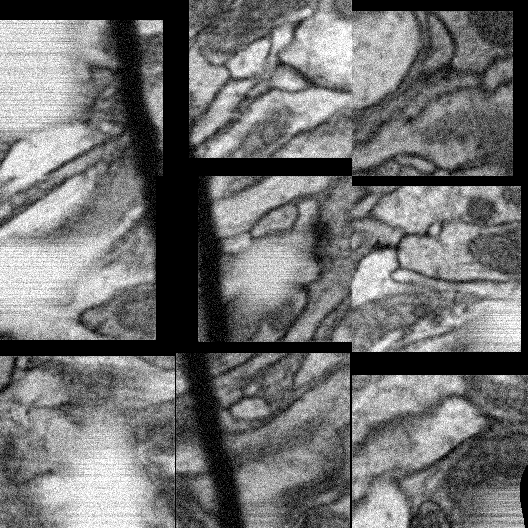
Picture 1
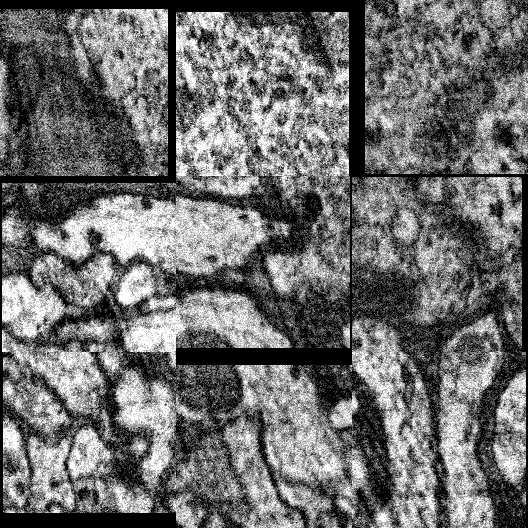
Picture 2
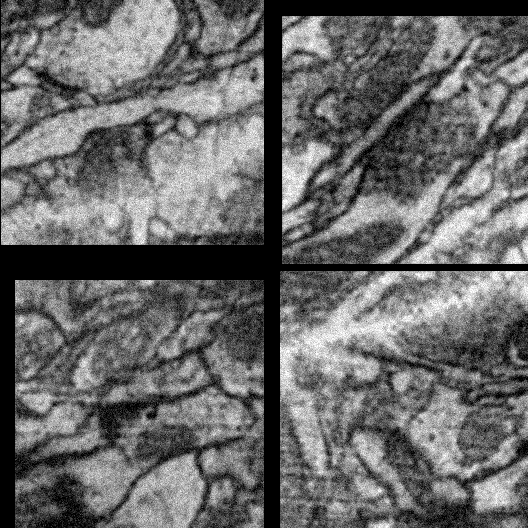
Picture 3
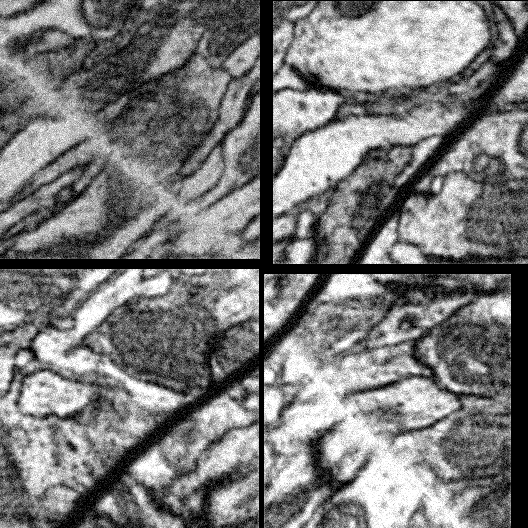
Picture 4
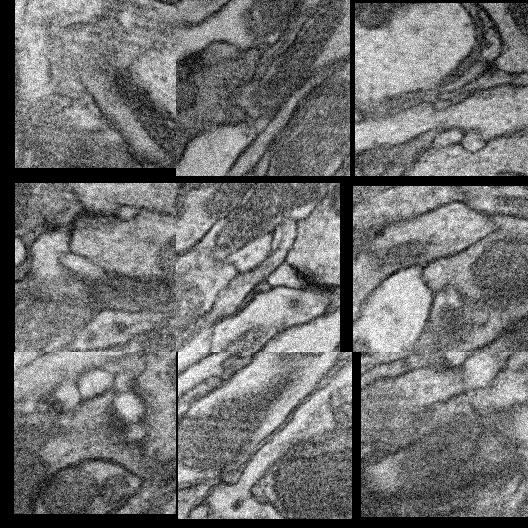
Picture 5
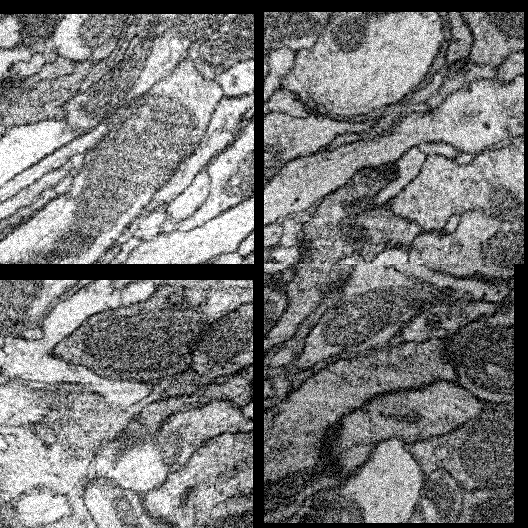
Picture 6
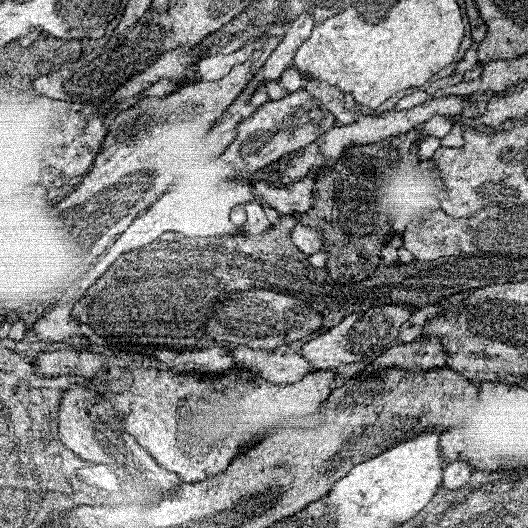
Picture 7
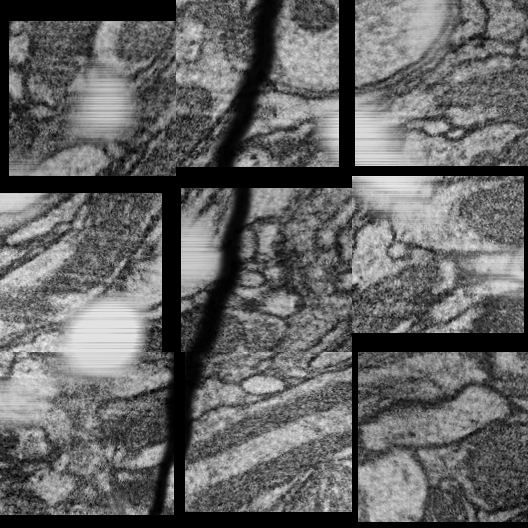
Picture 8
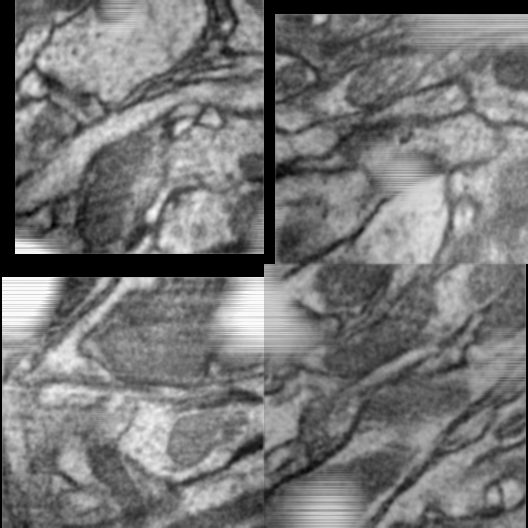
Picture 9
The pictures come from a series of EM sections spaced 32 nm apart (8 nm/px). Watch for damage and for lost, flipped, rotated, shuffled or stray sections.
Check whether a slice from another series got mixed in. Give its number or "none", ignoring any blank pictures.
2

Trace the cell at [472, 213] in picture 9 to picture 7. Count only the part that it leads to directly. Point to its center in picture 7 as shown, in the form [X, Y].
[457, 475]

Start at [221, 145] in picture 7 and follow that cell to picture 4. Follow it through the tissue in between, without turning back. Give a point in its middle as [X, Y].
[205, 180]

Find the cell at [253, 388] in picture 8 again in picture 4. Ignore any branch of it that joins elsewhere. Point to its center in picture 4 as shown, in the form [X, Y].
[254, 402]

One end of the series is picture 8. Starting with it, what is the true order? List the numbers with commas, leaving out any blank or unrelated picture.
8, 1, 6, 4, 5, 3, 9, 7

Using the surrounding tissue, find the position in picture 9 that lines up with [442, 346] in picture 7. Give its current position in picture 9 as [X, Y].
[462, 91]

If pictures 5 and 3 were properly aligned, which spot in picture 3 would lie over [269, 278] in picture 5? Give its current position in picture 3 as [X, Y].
[8, 78]

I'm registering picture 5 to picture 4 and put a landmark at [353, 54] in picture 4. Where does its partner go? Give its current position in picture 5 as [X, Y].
[367, 63]

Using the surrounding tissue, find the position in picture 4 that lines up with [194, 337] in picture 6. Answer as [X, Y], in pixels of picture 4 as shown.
[206, 344]

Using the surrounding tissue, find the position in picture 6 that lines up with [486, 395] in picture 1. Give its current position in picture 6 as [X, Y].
[481, 385]

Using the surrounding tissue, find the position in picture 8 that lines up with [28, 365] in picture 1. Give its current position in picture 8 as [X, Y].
[30, 353]

